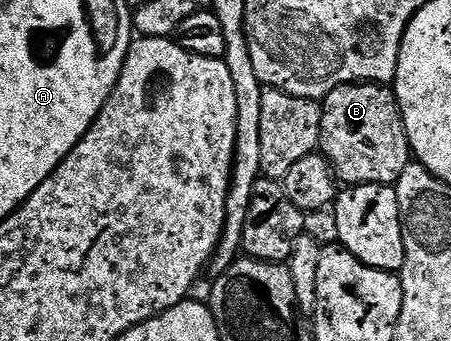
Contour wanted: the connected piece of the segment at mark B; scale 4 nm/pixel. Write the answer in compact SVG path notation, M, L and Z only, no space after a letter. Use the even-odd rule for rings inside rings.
M369 82L342 84L333 88L321 101L320 122L321 155L343 185L389 184L397 185L400 174L412 163L410 143L398 99L389 87Z

